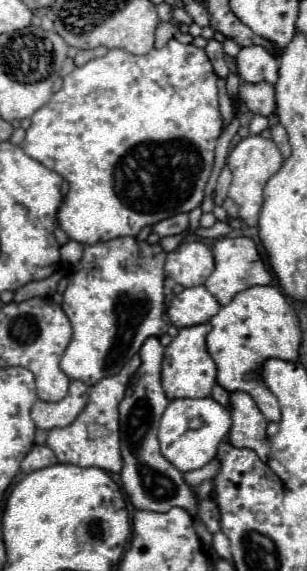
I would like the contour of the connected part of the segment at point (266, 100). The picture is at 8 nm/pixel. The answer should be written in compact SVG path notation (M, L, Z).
M243 82L239 86L239 100L247 104L247 108L253 114L261 114L261 116L269 116L275 112L275 90L271 84L265 82L257 82L257 84L249 84Z

